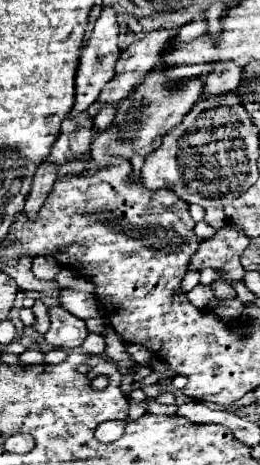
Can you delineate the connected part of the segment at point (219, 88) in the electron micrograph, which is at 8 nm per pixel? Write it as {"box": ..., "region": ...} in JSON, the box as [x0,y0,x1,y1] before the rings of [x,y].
{"box":[201,61,241,99],"region":[[[231,61],[217,63],[217,67],[229,67],[229,69],[215,71],[215,73],[205,77],[205,87],[203,87],[201,99],[209,99],[209,97],[215,97],[215,95],[225,95],[227,91],[233,91],[233,89],[239,87],[239,83],[241,83],[241,67],[237,67]]]}

